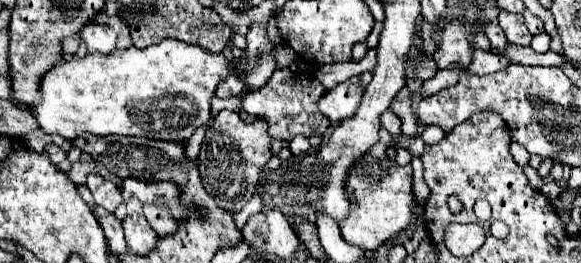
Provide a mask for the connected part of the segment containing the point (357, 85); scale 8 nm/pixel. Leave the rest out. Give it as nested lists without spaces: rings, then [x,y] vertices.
[[[355,75],[339,85],[335,85],[333,89],[329,89],[321,101],[319,101],[319,109],[323,111],[323,115],[329,117],[331,125],[341,123],[343,119],[347,119],[349,115],[353,115],[359,107],[359,99],[363,95],[363,87],[361,87],[361,77]]]

